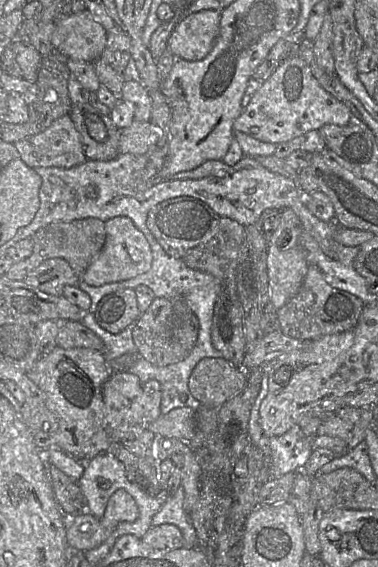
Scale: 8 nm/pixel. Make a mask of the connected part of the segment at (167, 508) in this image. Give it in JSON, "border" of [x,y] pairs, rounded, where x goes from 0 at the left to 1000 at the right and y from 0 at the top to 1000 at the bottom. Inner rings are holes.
{"border":[[[479,857],[463,869],[444,871],[426,898],[407,908],[402,928],[460,924],[481,938],[489,966],[526,965],[526,951],[505,908],[487,898],[489,868]]]}

